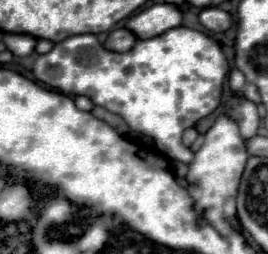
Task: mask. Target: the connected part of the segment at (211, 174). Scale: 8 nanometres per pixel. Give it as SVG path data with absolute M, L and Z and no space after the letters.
M220 114L212 128L204 134L202 148L194 154L194 162L188 166L188 192L196 202L196 208L204 210L206 220L222 234L228 236L234 230L240 230L236 220L236 190L244 172L244 162L250 158L244 138L236 126L236 120L230 114Z

